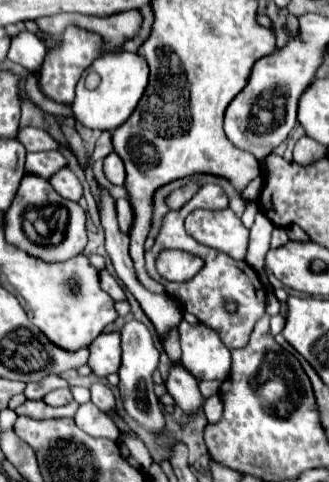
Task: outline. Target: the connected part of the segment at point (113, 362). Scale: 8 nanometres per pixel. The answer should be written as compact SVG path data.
M103 332L89 346L89 368L97 378L105 378L119 370L121 366L121 350L119 350L119 332Z

